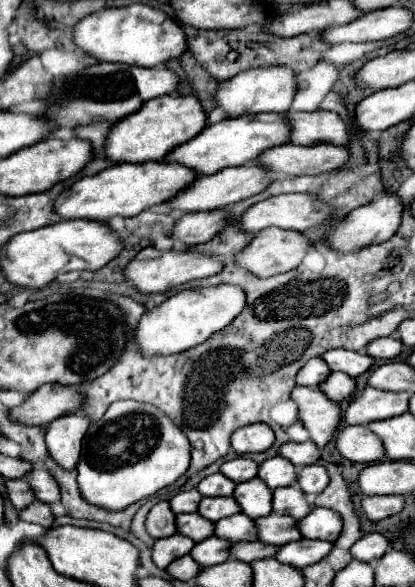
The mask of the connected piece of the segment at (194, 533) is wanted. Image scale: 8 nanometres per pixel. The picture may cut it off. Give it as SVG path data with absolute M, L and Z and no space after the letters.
M194 512L194 514L178 514L176 516L176 526L178 526L180 534L192 538L194 542L202 542L202 540L206 540L206 538L210 538L214 534L214 524L208 522L198 512Z

